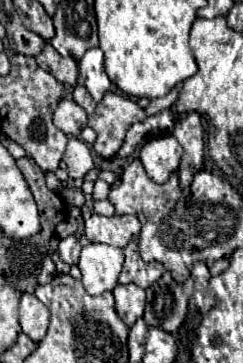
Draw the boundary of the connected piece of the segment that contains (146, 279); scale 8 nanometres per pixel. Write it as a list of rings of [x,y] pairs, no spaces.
[[[131,239],[131,243],[123,249],[125,251],[125,263],[123,271],[119,275],[119,283],[135,283],[143,289],[151,287],[159,277],[163,275],[165,267],[157,261],[145,263],[137,251],[137,239]]]

